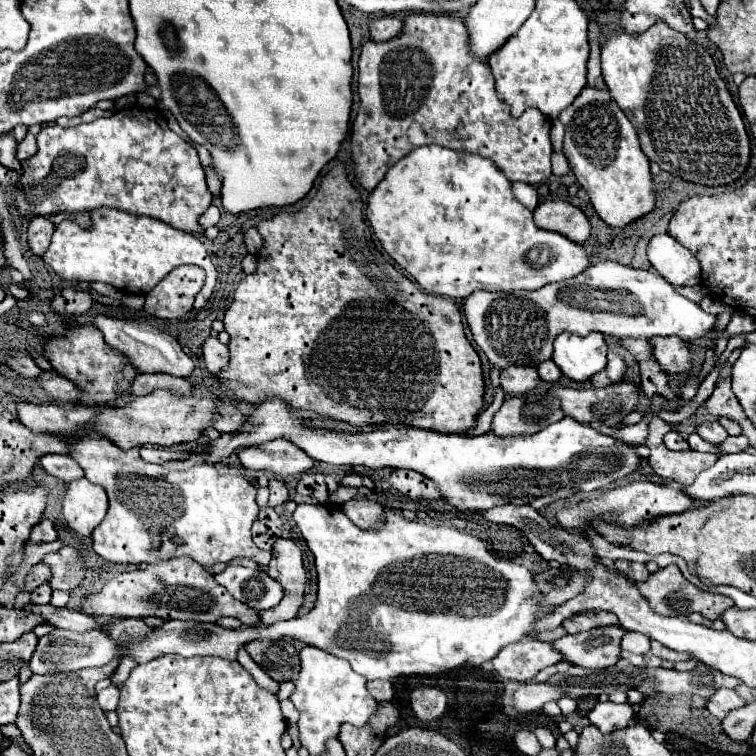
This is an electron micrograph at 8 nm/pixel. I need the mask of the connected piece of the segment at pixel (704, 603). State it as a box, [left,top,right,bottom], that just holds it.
[627,564,733,620]

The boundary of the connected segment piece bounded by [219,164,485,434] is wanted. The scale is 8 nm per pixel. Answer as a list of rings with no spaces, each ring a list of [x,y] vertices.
[[[337,164],[333,170],[329,170],[323,176],[317,194],[311,198],[311,202],[305,208],[297,212],[279,212],[273,218],[267,218],[257,224],[257,230],[263,238],[263,248],[257,254],[257,270],[239,282],[233,304],[225,312],[225,318],[223,318],[225,330],[231,336],[231,342],[229,342],[231,362],[219,374],[221,390],[227,390],[227,398],[245,400],[245,402],[261,402],[265,396],[275,394],[295,408],[313,410],[321,416],[343,420],[353,426],[405,424],[405,426],[427,428],[427,430],[435,430],[443,434],[463,434],[475,426],[477,414],[483,406],[485,384],[481,376],[481,360],[465,336],[461,312],[453,304],[453,300],[423,292],[421,288],[417,288],[413,280],[409,280],[405,274],[401,274],[393,264],[389,264],[383,258],[383,254],[375,248],[373,232],[363,218],[363,208],[365,204],[361,200],[361,194],[349,182],[345,164]]]

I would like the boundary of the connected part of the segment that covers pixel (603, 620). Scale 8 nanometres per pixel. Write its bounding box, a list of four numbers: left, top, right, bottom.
[563,612,619,634]

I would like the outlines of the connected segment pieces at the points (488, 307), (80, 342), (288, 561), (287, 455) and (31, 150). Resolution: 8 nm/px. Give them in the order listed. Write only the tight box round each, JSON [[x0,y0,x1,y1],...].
[[463,262,717,368],[47,326,137,406],[259,538,305,626],[237,440,315,478],[17,134,37,162]]

